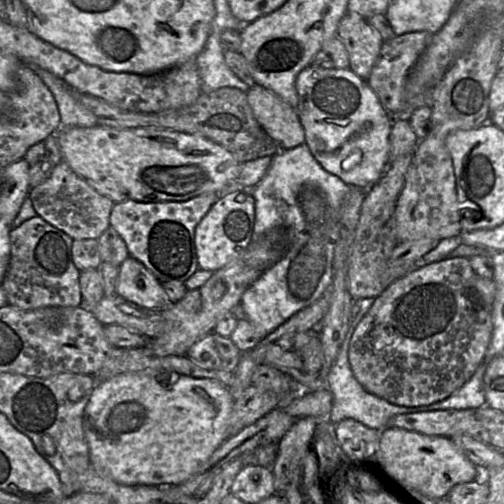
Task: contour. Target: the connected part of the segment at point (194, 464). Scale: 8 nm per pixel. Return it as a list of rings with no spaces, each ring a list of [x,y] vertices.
[[[143,370],[140,372],[124,373],[112,378],[96,382],[90,399],[83,413],[83,430],[89,447],[91,467],[100,475],[118,484],[135,485],[172,485],[179,486],[193,477],[199,468],[210,458],[215,450],[228,438],[228,421],[235,398],[227,387],[218,381],[206,378],[193,378],[183,375],[168,375],[163,380],[165,372]]]

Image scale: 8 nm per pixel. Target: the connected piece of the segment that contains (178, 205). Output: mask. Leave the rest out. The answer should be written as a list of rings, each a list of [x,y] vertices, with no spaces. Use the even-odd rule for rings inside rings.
[[[207,192],[186,201],[117,202],[111,209],[109,225],[125,242],[129,256],[141,262],[160,283],[184,283],[198,269],[195,228],[218,197]]]

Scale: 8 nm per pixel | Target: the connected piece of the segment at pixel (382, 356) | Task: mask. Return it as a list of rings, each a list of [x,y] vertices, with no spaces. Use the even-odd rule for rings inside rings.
[[[445,258],[413,269],[375,297],[349,344],[349,363],[358,382],[370,393],[407,407],[430,405],[461,388],[484,362],[493,332],[491,309],[480,306],[472,294],[474,275],[468,258]]]

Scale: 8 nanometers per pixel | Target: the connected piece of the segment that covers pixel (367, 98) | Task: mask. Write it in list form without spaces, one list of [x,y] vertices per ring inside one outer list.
[[[310,63],[297,75],[295,86],[298,95],[296,111],[304,129],[305,144],[315,159],[326,171],[336,175],[349,186],[365,190],[374,186],[391,162],[390,133],[394,117],[383,107],[367,81],[349,68],[327,69]]]

